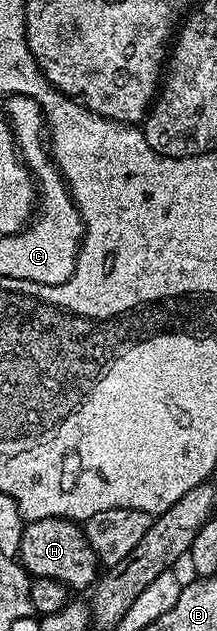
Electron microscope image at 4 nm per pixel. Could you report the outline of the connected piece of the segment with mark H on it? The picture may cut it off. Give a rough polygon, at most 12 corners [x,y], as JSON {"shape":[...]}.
{"shape":[[68,518],[22,527],[34,578],[89,591],[100,577],[85,529]]}

